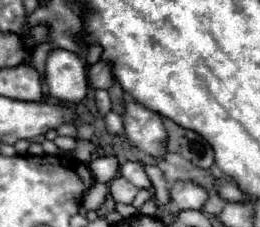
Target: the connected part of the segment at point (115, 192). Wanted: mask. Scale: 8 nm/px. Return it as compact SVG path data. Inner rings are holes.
M115 178L115 180L109 184L109 188L111 188L111 196L115 198L117 204L131 204L133 198L137 196L137 192L139 192L139 190L137 190L133 184L129 184L125 178Z

